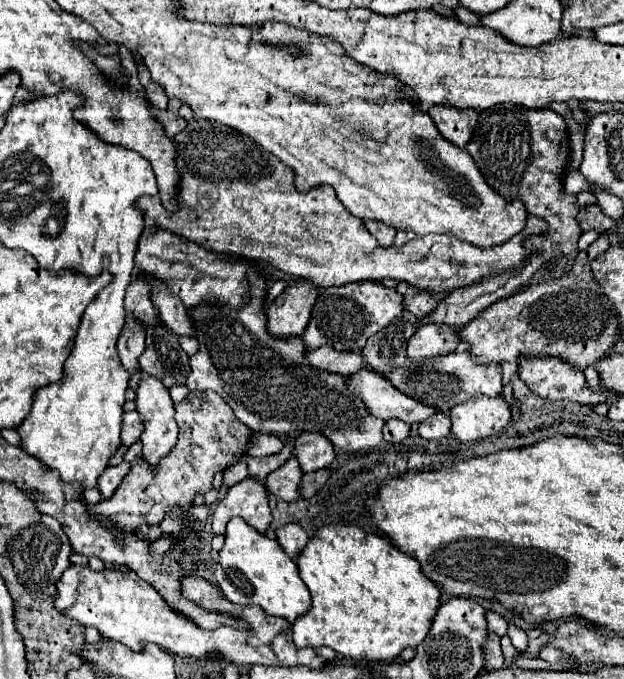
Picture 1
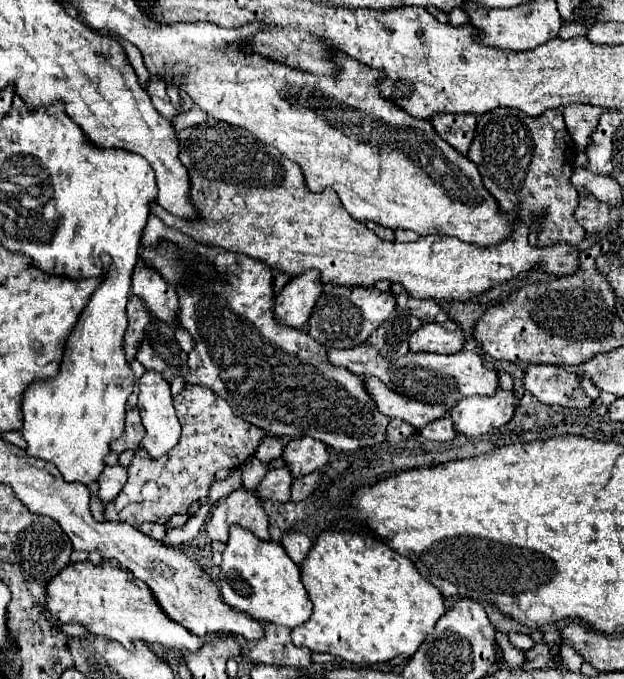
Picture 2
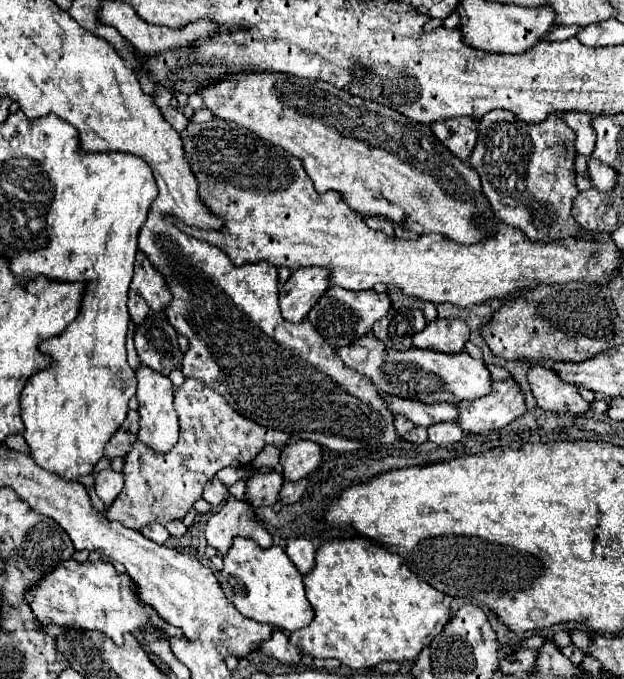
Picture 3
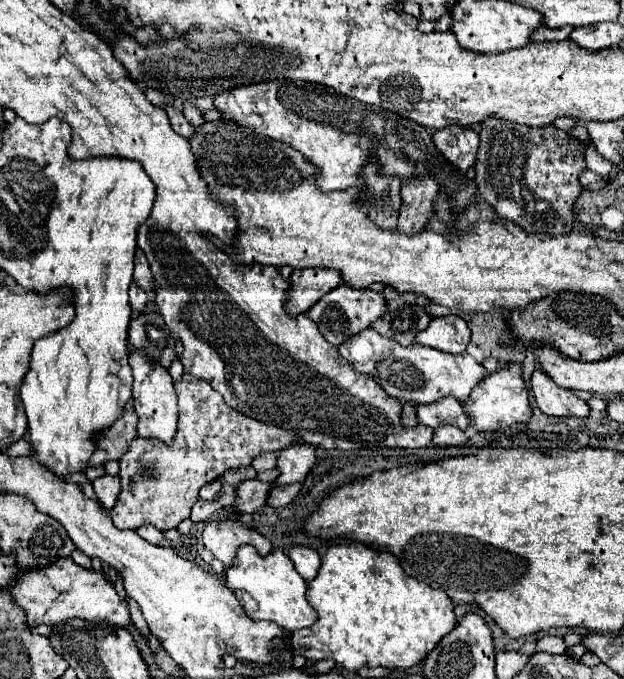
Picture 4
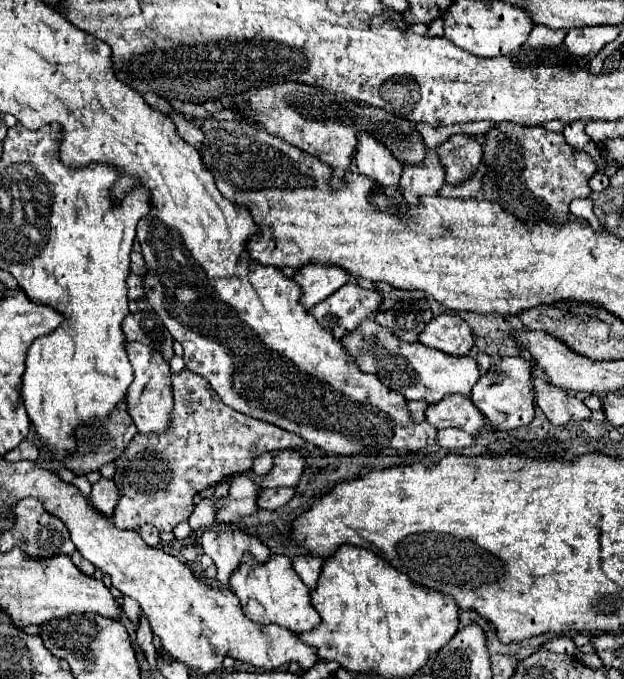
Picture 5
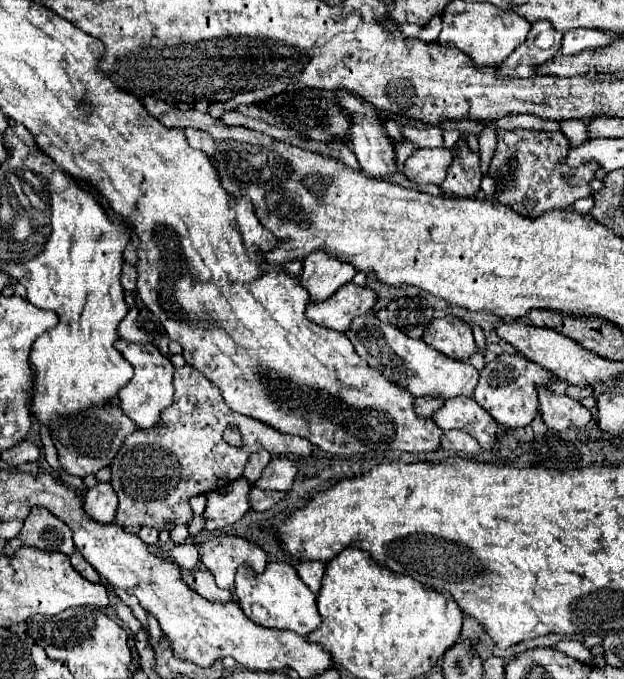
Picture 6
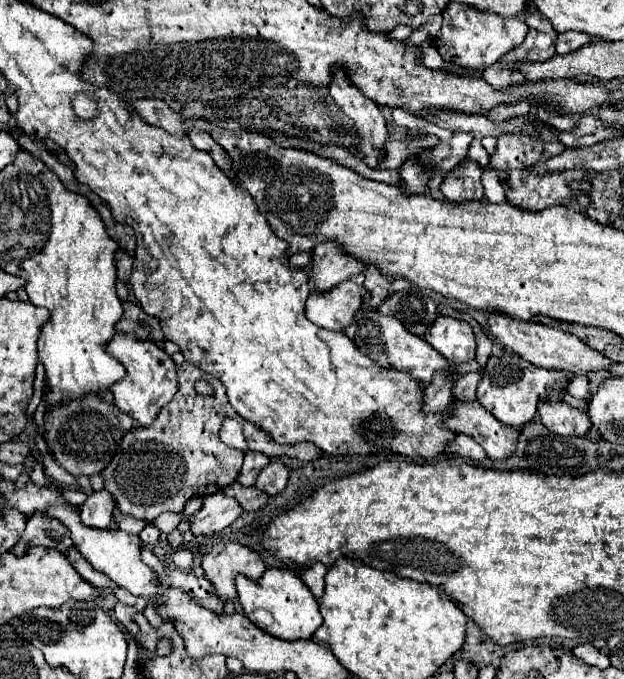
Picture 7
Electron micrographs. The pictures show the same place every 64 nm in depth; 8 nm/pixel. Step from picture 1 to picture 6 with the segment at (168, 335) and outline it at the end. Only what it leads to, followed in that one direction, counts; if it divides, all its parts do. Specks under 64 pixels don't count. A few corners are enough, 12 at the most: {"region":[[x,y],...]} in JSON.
{"region":[[136,302],[118,326],[128,342],[152,342],[168,356],[160,320]]}

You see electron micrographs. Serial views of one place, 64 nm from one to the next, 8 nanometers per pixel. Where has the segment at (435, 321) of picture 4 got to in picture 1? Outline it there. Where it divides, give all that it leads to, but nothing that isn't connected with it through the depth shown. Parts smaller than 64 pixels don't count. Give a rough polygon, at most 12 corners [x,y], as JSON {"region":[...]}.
{"region":[[424,324],[408,342],[416,362],[450,354],[460,344],[448,324]]}

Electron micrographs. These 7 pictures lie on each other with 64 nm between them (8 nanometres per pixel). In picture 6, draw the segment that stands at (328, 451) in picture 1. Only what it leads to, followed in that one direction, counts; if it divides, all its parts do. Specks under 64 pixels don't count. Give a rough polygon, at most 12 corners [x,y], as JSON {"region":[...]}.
{"region":[[274,458],[256,480],[260,490],[292,488],[296,466]]}

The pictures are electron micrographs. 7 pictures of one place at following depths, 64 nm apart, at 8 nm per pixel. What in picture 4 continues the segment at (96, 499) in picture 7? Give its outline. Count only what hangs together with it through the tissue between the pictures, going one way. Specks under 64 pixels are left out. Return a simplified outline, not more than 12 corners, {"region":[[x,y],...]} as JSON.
{"region":[[106,474],[94,480],[96,498],[110,510],[120,492],[120,480]]}

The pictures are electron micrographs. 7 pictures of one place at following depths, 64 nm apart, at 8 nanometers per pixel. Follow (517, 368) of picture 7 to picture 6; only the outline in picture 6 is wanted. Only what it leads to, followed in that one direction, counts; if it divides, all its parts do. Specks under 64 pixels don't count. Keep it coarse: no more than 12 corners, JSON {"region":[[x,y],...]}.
{"region":[[522,354],[480,372],[474,400],[504,428],[538,414],[538,388],[558,378]]}

